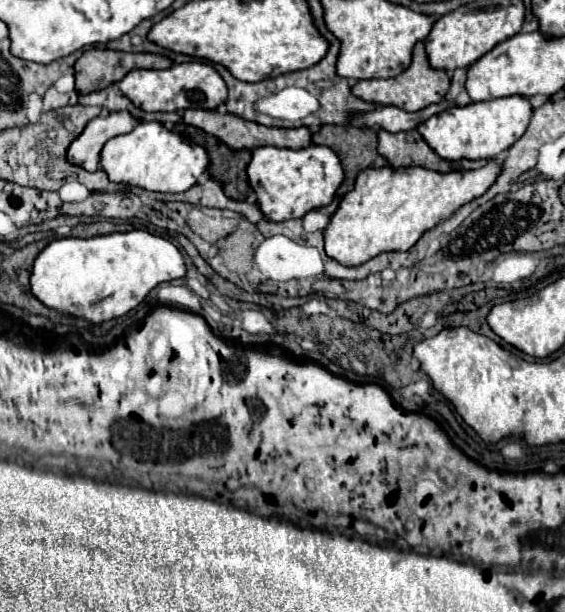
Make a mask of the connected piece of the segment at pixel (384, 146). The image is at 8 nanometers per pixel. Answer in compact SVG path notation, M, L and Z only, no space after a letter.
M412 130L412 132L378 132L378 152L390 160L390 166L424 166L438 172L450 172L456 168L456 162L440 158L430 146Z

